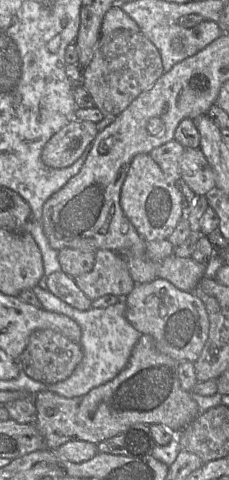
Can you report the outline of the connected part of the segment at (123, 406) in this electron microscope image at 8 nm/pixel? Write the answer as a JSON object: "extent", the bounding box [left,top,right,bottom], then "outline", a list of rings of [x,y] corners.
{"extent":[33,334,200,450],"outline":[[[149,334],[141,335],[128,364],[114,379],[93,388],[87,394],[67,398],[50,391],[41,391],[33,397],[37,410],[34,425],[49,450],[56,450],[70,440],[98,444],[136,423],[161,424],[178,433],[200,414],[191,392],[181,388],[178,361],[158,351]]]}

